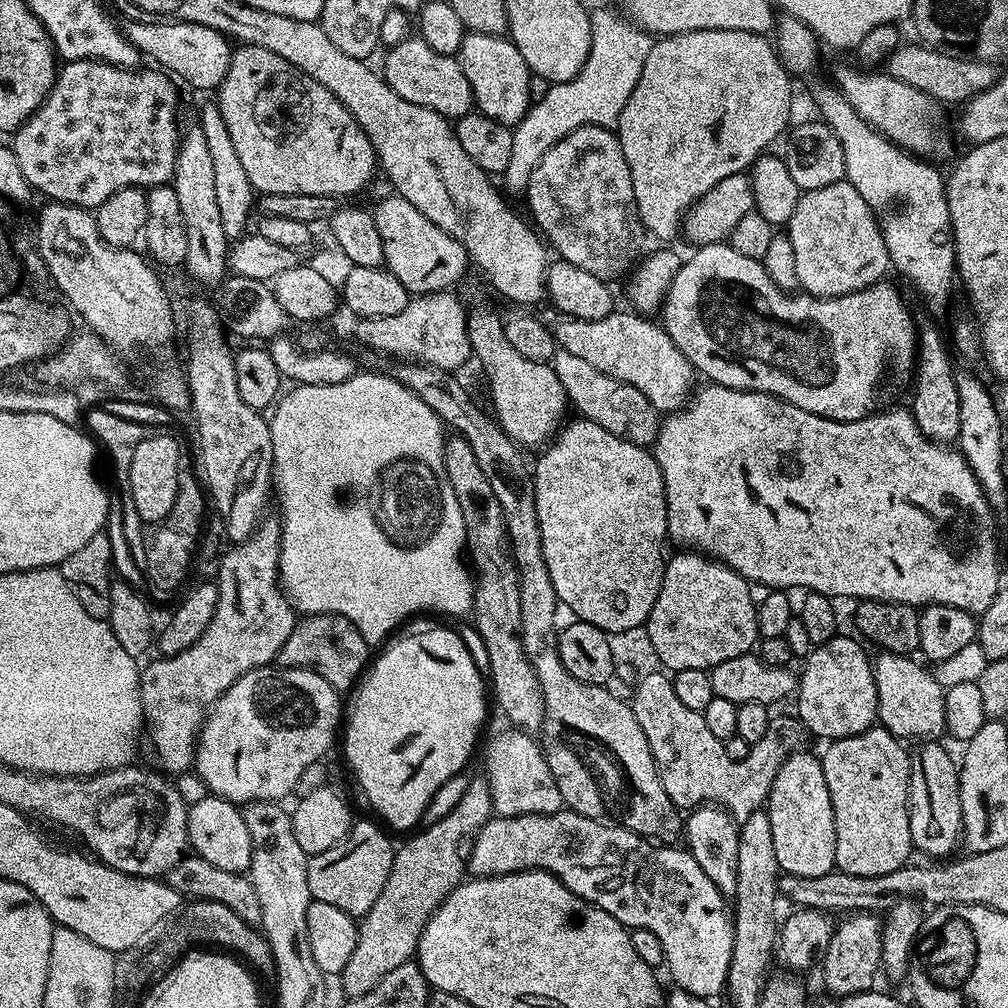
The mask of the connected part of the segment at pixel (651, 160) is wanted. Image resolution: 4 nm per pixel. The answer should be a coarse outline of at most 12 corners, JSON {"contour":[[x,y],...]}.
{"contour":[[767,35],[657,39],[620,115],[643,231],[785,135]]}

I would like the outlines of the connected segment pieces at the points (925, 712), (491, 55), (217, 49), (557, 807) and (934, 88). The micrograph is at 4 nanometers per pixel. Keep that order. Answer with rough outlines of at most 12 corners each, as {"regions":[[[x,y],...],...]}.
{"regions":[[[881,651],[876,714],[904,742],[946,732],[945,688],[912,656]],[[468,32],[458,59],[475,111],[519,124],[532,73],[504,36]],[[129,19],[141,57],[216,90],[234,48],[210,26]],[[519,730],[484,760],[493,813],[564,808],[546,752]],[[901,43],[886,71],[929,100],[963,105],[996,81],[987,60]]]}

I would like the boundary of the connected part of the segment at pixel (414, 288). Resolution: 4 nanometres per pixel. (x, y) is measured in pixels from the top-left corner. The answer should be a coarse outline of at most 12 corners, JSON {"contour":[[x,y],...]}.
{"contour":[[406,198],[374,215],[384,264],[410,294],[455,289],[467,250]]}

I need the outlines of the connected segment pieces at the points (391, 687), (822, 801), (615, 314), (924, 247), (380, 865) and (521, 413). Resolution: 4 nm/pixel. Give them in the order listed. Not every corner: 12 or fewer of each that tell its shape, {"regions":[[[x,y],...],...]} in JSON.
{"regions":[[[456,630],[397,635],[344,756],[389,829],[467,766],[485,677]],[[791,752],[766,811],[781,873],[836,868],[821,757]],[[634,310],[550,320],[560,350],[640,390],[658,413],[694,391],[693,366]],[[831,83],[812,92],[889,265],[940,316],[957,283],[945,177]],[[357,819],[309,859],[313,900],[363,918],[390,878],[394,844]],[[467,313],[497,424],[520,447],[543,447],[567,417],[549,363],[506,341],[505,319]]]}

